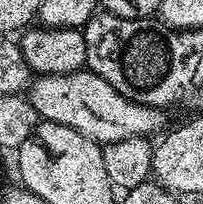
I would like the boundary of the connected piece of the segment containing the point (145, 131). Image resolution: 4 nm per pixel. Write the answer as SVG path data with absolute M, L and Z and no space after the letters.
M86 67L75 73L44 73L36 76L29 85L29 100L42 120L73 127L73 131L98 141L103 147L130 137L150 138L151 133L162 127L165 117L162 109L125 99L125 95L109 87L101 75L92 73Z

